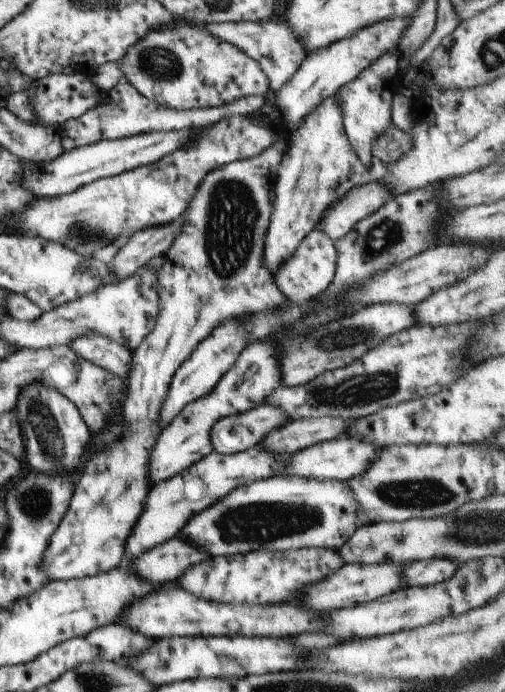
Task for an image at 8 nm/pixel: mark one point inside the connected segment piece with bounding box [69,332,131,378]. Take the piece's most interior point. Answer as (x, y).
(99, 350)

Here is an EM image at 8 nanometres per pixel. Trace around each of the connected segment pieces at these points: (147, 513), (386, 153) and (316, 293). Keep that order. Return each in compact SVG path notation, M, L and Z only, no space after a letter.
M259 445L229 455L212 451L205 454L201 460L197 460L195 464L185 468L183 472L175 474L168 480L151 485L145 496L143 510L141 510L135 526L131 528L131 534L125 544L123 554L129 554L129 560L133 560L133 558L141 556L145 550L174 538L177 532L187 524L185 520L189 520L193 514L209 508L209 504L224 498L233 488L241 487L241 484L247 484L247 482L276 477L281 474L283 466L285 466L285 458L287 458L286 453L275 456L271 452L263 452L263 448Z
M389 124L371 144L370 154L385 165L393 164L411 148L411 137L409 132L399 130L397 126Z
M316 227L299 242L293 254L273 272L273 284L288 302L293 302L293 304L309 302L320 297L323 290L330 286L336 268L336 253L333 244L331 238L327 238L321 229Z

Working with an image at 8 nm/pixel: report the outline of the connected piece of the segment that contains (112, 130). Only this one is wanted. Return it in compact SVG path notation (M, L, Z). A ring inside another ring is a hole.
M121 80L106 92L104 100L97 104L95 108L89 108L89 111L81 114L79 118L67 120L67 122L61 124L59 129L61 148L63 148L63 151L69 151L101 140L118 140L152 131L182 130L183 128L203 129L217 124L225 116L253 116L256 111L259 112L264 102L268 101L269 96L249 96L240 100L233 100L233 102L219 107L173 110L173 108L160 106L149 97L141 96L129 82Z

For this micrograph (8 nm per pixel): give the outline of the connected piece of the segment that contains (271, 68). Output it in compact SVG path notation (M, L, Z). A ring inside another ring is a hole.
M270 18L261 21L236 21L233 23L198 24L187 21L187 24L203 28L207 34L217 38L219 42L231 44L239 48L248 58L257 63L261 72L268 79L272 92L277 92L297 70L301 60L306 58L301 40L291 32L291 28L279 18Z

